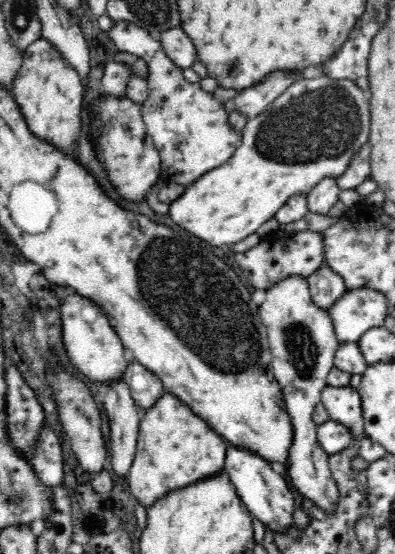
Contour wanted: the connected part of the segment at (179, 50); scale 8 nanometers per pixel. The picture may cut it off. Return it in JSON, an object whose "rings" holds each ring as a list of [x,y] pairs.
{"rings":[[[181,27],[163,31],[160,43],[177,67],[191,67],[197,60],[194,44]]]}

